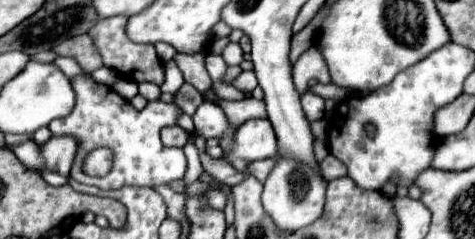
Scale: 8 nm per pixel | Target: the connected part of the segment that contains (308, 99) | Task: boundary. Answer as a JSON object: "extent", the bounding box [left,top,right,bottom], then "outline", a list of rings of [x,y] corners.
{"extent":[302,92,324,122],"outline":[[[312,92],[302,94],[302,110],[310,122],[320,120],[324,116],[324,98],[320,98]]]}

